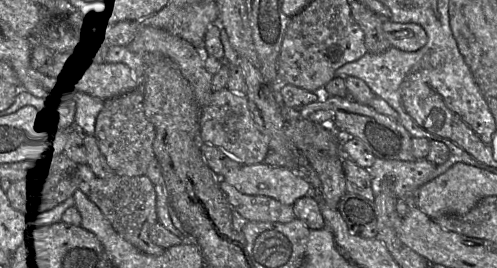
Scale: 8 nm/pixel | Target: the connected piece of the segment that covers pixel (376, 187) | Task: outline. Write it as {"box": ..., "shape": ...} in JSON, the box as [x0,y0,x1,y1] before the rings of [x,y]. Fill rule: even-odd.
{"box":[366,158,436,205],"shape":[[[376,158],[374,163],[366,168],[371,177],[371,188],[374,196],[378,195],[381,191],[381,183],[386,177],[394,177],[394,194],[397,199],[407,199],[408,197],[415,197],[416,205],[416,193],[419,188],[428,182],[428,176],[435,170],[436,166],[426,159],[416,159],[415,161],[399,161],[399,160],[384,160]]]}

